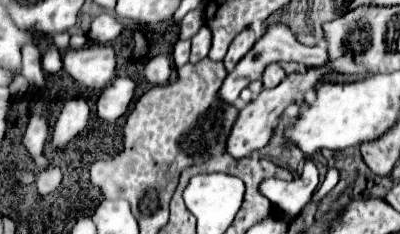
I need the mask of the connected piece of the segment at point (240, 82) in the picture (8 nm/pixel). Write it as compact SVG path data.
M274 24L274 26L270 26L268 32L252 46L252 50L236 64L236 70L226 76L224 84L222 84L220 90L218 90L218 98L220 98L222 102L226 102L226 104L234 104L236 98L238 98L238 94L242 92L242 88L246 88L252 80L256 80L256 78L262 74L264 66L268 66L268 64L272 64L272 62L278 62L278 60L286 60L286 62L294 60L294 62L306 64L306 66L324 66L324 64L328 64L328 54L326 54L326 50L320 48L320 46L304 46L304 44L300 44L300 42L296 40L296 36L290 32L288 26L284 26L284 24Z

